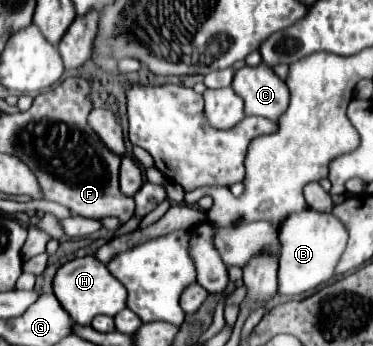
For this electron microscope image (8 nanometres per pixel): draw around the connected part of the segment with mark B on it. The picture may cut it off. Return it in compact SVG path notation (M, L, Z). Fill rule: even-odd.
M306 208L292 216L286 216L278 228L280 248L280 268L278 268L278 294L282 296L306 296L314 292L320 284L328 282L334 268L344 252L348 232L344 224L332 214Z

